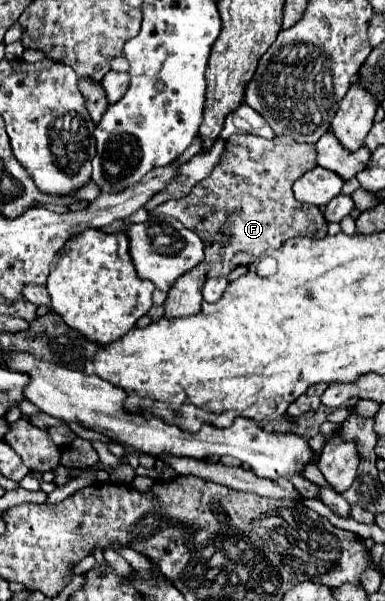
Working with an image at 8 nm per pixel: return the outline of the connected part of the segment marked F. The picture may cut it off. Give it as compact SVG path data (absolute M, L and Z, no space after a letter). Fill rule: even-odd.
M233 135L227 139L227 149L207 179L197 183L187 197L161 203L153 211L179 219L205 243L205 259L169 291L165 319L197 313L203 303L201 289L205 281L215 275L229 275L237 265L243 265L243 257L253 261L263 251L279 249L287 239L297 235L325 235L325 225L315 225L327 223L323 213L317 213L313 205L301 205L291 191L293 181L315 165L315 145L297 143L291 137L267 141L253 135Z

